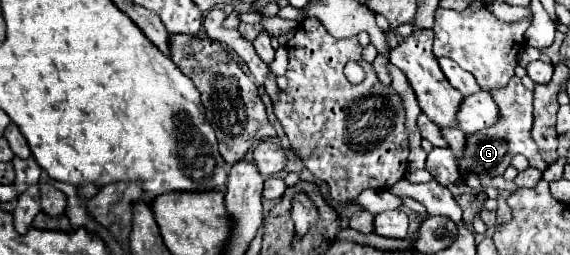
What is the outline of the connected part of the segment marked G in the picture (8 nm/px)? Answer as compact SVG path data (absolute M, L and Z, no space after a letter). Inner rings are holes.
M513 76L507 84L507 88L495 90L491 92L493 100L499 106L499 112L503 116L503 120L497 126L485 128L485 132L477 132L475 136L467 138L467 146L463 150L463 158L459 160L459 168L467 170L467 172L475 172L481 178L493 178L493 176L501 176L505 172L505 168L509 166L511 158L515 154L523 154L529 164L541 172L545 172L549 168L549 164L541 158L537 144L531 138L531 129L533 126L533 91L527 90L521 84L521 78Z

